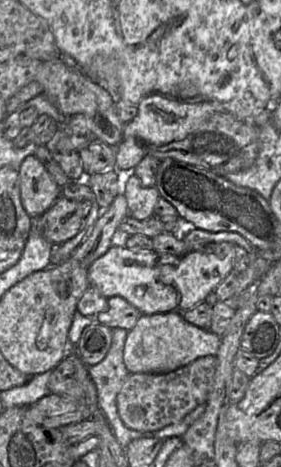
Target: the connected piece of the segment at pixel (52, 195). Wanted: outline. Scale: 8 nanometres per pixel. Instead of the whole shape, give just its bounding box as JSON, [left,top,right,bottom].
[18,155,61,218]

